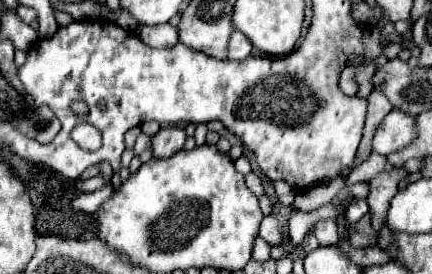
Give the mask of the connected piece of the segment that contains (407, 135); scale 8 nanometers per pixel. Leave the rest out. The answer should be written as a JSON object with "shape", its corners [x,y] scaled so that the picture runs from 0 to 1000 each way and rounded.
{"shape":[[[905,398],[905,412],[882,442],[863,500],[863,551],[882,566],[900,566],[942,536],[961,507],[961,427],[933,420],[924,398]]]}

